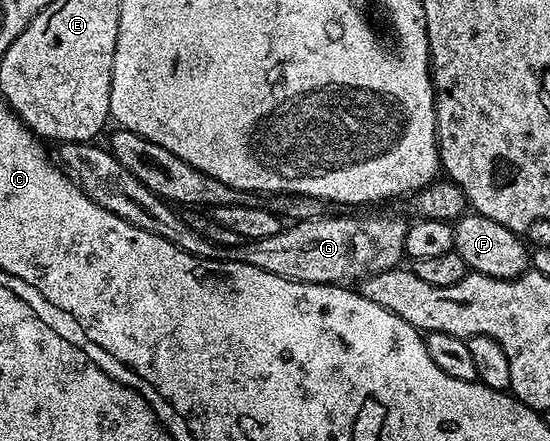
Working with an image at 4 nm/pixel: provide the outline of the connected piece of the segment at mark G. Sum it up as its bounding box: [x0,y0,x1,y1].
[55,141,408,285]

